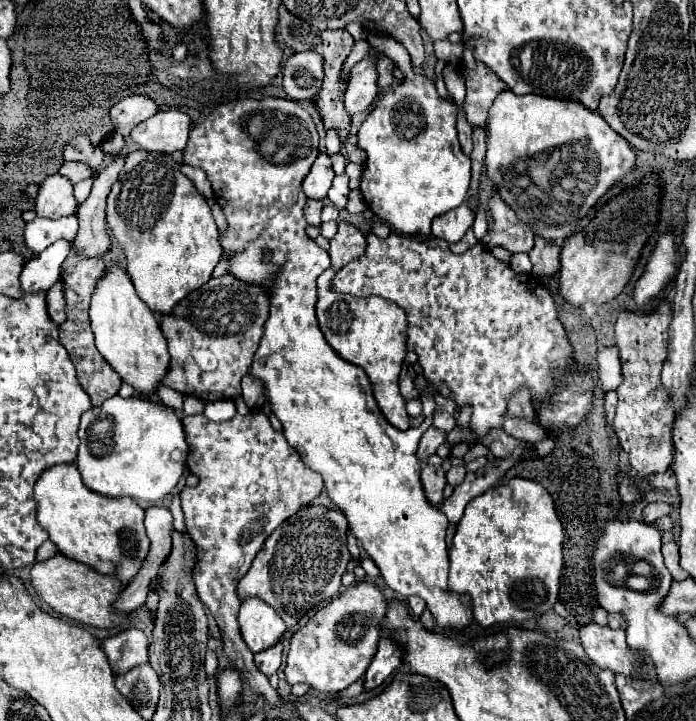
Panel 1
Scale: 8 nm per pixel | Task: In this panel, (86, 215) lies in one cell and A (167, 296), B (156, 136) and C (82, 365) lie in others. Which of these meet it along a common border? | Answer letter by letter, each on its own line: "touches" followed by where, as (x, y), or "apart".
A: touches (107, 197)
B: apart
C: touches (84, 254)

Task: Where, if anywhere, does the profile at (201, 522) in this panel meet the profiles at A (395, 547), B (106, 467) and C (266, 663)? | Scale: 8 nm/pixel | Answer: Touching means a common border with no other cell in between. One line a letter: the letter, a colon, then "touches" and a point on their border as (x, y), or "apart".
A: touches (302, 460)
B: touches (184, 439)
C: touches (257, 667)

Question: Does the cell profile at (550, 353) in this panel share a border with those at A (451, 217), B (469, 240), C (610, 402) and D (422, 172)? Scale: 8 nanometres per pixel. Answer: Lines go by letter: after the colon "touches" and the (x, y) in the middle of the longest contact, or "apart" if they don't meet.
A: touches (441, 239)
B: touches (462, 252)
C: apart
D: touches (409, 235)

